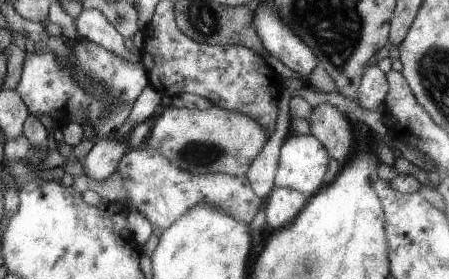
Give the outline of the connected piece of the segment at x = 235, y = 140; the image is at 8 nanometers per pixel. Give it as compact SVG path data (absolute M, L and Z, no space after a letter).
M170 105L155 119L145 147L158 151L175 167L189 173L245 176L250 163L266 144L266 131L254 119L215 105L207 110L176 108Z

